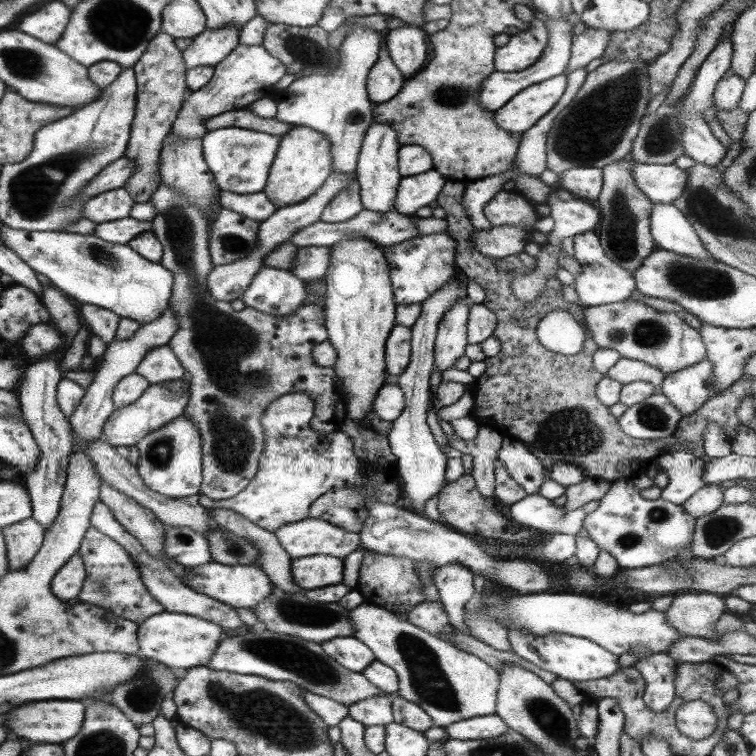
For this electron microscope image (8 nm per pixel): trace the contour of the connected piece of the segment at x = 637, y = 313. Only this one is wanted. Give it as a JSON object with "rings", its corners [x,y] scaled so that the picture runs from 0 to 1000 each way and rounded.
{"rings":[[[743,376],[743,390],[755,403],[767,403],[772,409],[771,429],[776,444],[794,460],[810,460],[823,474],[854,479],[881,495],[905,489],[934,472],[934,459],[923,435],[915,434],[898,414],[873,413],[845,398],[825,398],[794,405],[772,405],[757,377]]]}

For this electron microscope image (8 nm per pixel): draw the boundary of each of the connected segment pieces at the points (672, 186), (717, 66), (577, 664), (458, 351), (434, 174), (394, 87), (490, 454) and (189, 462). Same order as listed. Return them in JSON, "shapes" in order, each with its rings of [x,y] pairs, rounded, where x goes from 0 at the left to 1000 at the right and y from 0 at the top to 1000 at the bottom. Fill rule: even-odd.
{"shapes":[[[[835,212],[839,243],[864,269],[889,269],[907,253],[907,226],[893,217],[848,217]]],[[[966,50],[951,57],[944,67],[934,77],[929,89],[923,91],[919,106],[913,114],[911,122],[901,130],[899,136],[899,164],[902,164],[902,197],[907,206],[915,209],[923,217],[947,222],[960,206],[962,198],[950,185],[937,167],[937,161],[931,157],[931,148],[937,146],[937,140],[944,140],[944,122],[950,108],[955,101],[967,91],[967,81],[970,77],[970,62]]],[[[673,833],[672,848],[680,865],[717,884],[725,886],[755,903],[769,903],[811,893],[820,884],[817,869],[810,862],[802,861],[791,852],[746,839],[728,839],[725,841],[704,841],[701,836],[692,833]]],[[[616,392],[606,394],[602,402],[598,402],[598,409],[587,414],[587,419],[582,422],[579,430],[578,446],[575,447],[575,468],[574,468],[574,488],[582,492],[601,485],[601,480],[615,468],[618,452],[618,426],[619,426],[619,402],[622,399]]],[[[577,224],[532,234],[524,253],[526,258],[521,266],[521,279],[548,288],[556,275],[566,272],[571,265],[578,265],[591,238],[593,235]]],[[[512,56],[504,58],[501,77],[485,102],[485,122],[492,138],[517,132],[536,111],[537,104],[517,79]]],[[[636,563],[627,582],[598,585],[602,594],[626,604],[626,624],[632,652],[655,660],[655,611],[660,606],[665,575],[653,563]]],[[[249,550],[225,556],[214,566],[190,575],[180,587],[184,595],[183,624],[202,651],[222,659],[265,653],[269,636],[267,577]]]]}

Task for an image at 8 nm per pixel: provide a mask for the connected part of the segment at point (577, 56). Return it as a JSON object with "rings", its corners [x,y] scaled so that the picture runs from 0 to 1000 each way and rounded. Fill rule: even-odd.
{"rings":[[[776,37],[770,45],[758,48],[758,61],[751,91],[747,101],[765,90],[774,90],[783,79],[799,73],[808,50],[804,40],[786,40]]]}

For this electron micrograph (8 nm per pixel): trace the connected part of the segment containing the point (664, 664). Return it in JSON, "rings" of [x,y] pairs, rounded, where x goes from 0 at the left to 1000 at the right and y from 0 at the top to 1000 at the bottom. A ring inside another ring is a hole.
{"rings":[[[861,864],[840,878],[854,899],[851,925],[862,942],[878,942],[892,926],[896,878],[882,864]]]}

